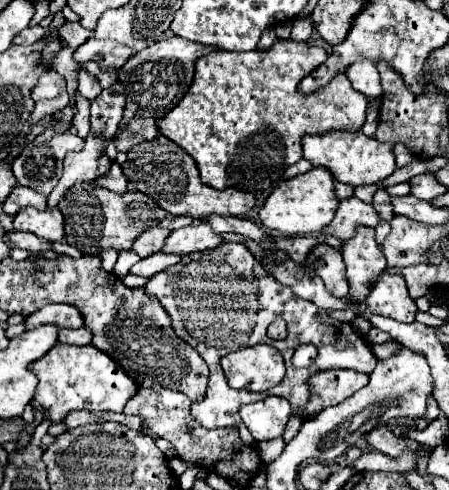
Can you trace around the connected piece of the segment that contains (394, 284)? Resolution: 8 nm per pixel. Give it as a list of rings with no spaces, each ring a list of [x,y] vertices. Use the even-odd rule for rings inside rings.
[[[382,271],[376,281],[370,285],[370,291],[366,295],[364,301],[358,303],[358,317],[362,317],[364,311],[372,311],[396,321],[404,321],[410,323],[414,321],[414,313],[416,303],[414,299],[408,295],[406,283],[402,275],[390,275],[386,271]]]

